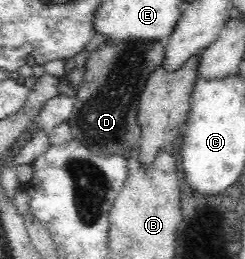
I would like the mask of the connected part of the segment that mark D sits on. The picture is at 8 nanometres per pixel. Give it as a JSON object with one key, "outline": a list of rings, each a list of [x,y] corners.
{"outline":[[[160,41],[105,42],[89,54],[68,124],[72,139],[80,140],[91,155],[122,155],[140,139],[138,105],[149,75],[162,65],[164,44]]]}

